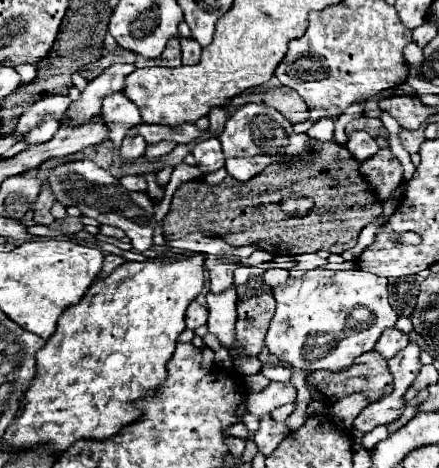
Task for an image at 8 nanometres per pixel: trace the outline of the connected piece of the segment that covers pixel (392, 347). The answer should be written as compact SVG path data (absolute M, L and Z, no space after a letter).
M388 329L388 331L384 331L382 337L378 339L374 351L378 351L378 353L388 361L388 359L392 359L398 351L402 351L402 349L406 347L406 343L408 343L408 337L406 337L404 333L400 333L400 331L396 331L396 329Z

